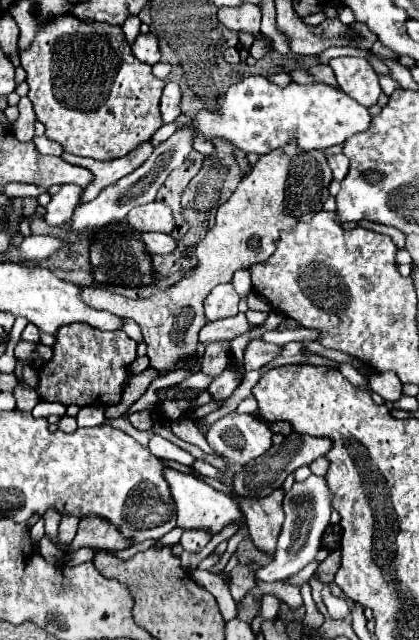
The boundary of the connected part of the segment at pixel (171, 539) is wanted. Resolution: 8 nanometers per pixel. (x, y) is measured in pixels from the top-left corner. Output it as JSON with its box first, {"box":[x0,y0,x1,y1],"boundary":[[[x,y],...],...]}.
{"box":[156,527,184,546],"boundary":[[[175,527],[173,530],[168,532],[163,538],[159,539],[156,546],[174,546],[179,543],[180,538],[183,534],[184,530],[178,527]]]}

